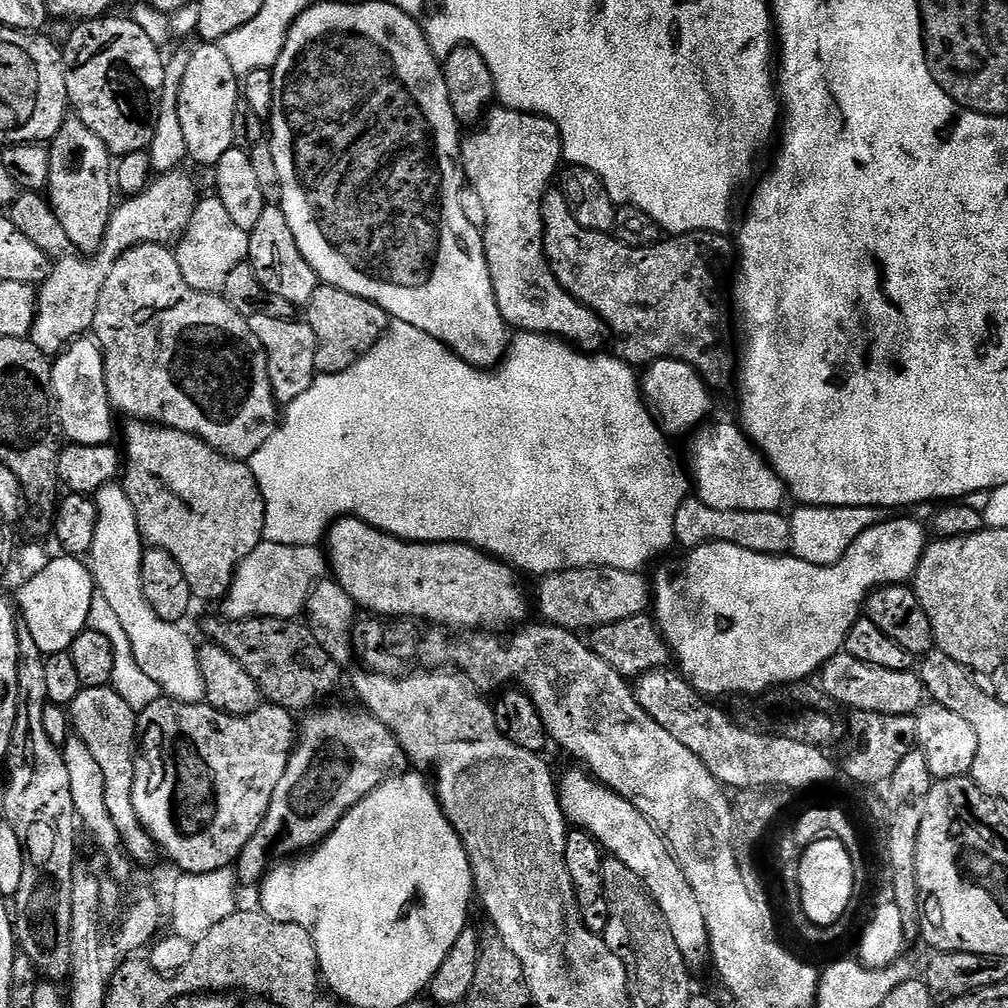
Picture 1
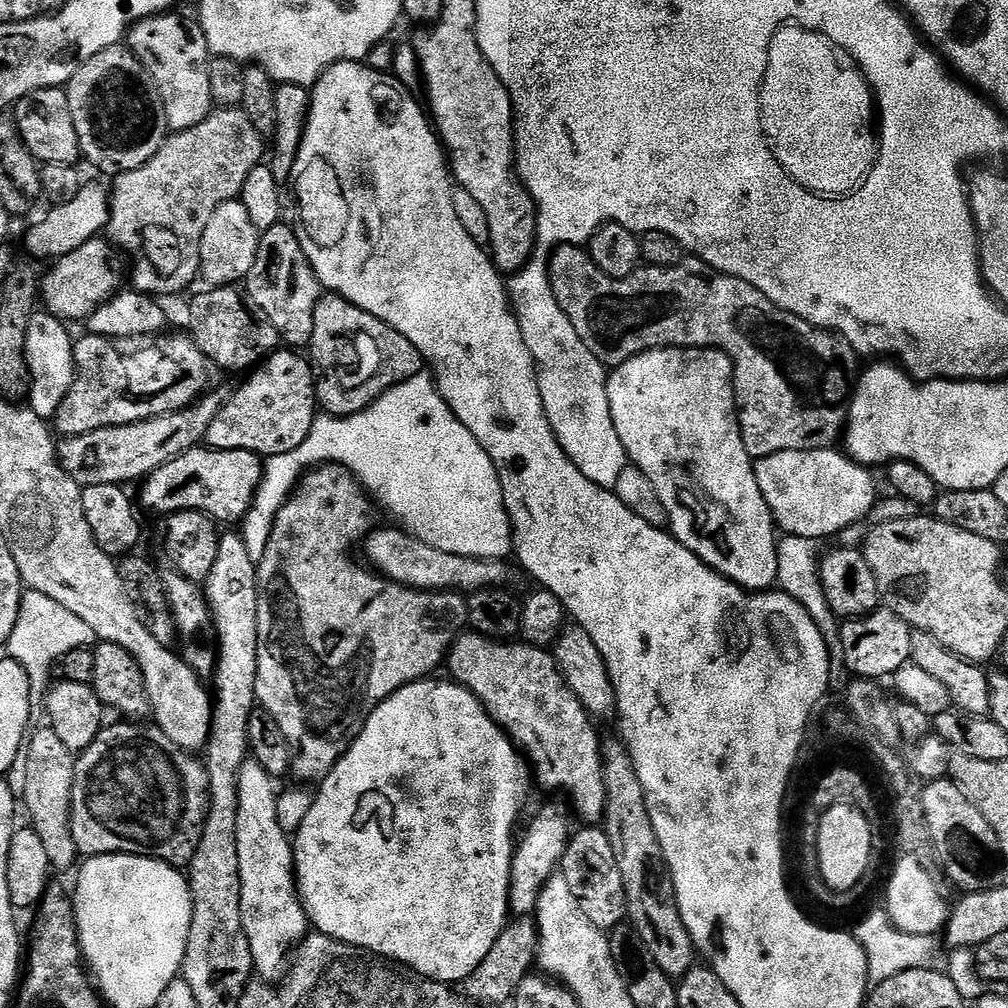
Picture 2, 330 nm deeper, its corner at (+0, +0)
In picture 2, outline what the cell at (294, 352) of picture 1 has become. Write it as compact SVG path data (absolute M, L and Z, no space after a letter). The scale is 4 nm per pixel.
M277 350L267 357L249 380L225 399L203 443L218 452L246 450L261 458L298 450L318 415L318 376L313 365L300 356L296 350Z

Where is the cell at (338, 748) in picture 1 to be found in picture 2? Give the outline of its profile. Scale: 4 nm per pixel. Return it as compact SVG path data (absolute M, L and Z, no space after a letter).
M321 464L300 477L296 491L289 496L288 501L278 510L276 521L272 527L270 538L266 542L264 557L258 561L256 569L256 589L258 590L258 672L256 674L256 699L259 707L282 726L282 734L286 734L286 742L290 746L292 755L291 775L297 776L297 781L313 780L319 782L327 776L334 767L348 753L348 746L360 734L364 721L371 712L384 700L407 684L416 680L431 677L436 667L445 663L446 657L452 651L458 633L468 624L468 601L461 593L451 590L446 592L419 592L416 588L403 588L393 580L377 574L371 567L359 564L352 557L352 547L367 540L368 535L377 527L377 505L371 496L364 491L359 480L338 464Z

